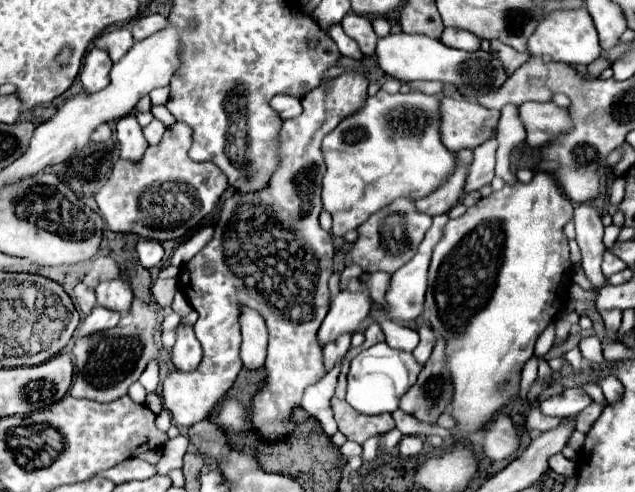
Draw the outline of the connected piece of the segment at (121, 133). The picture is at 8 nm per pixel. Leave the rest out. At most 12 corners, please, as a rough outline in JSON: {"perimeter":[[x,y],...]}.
{"perimeter":[[134,114],[116,120],[120,156],[138,160],[148,146]]}

